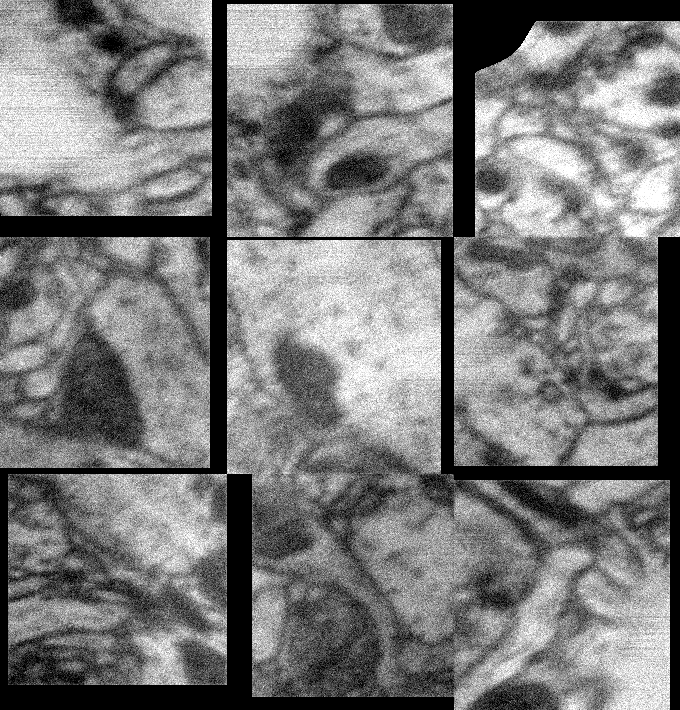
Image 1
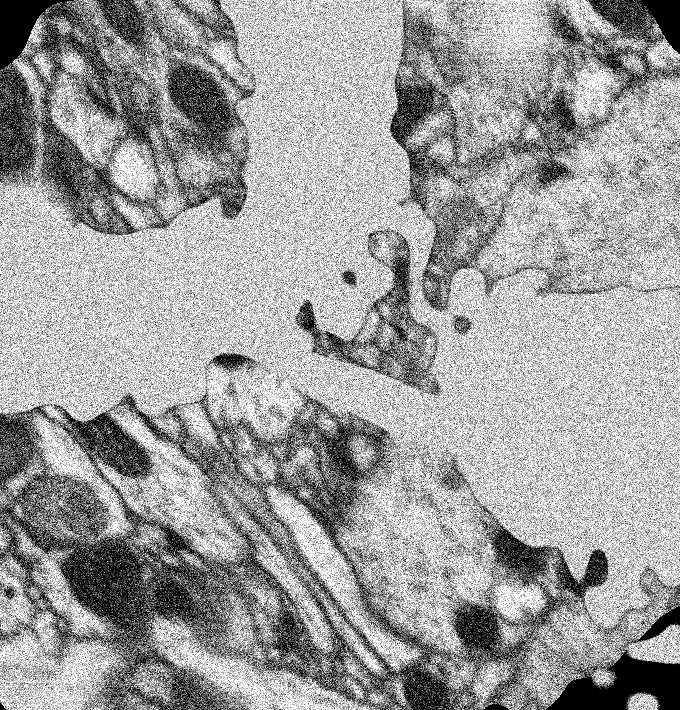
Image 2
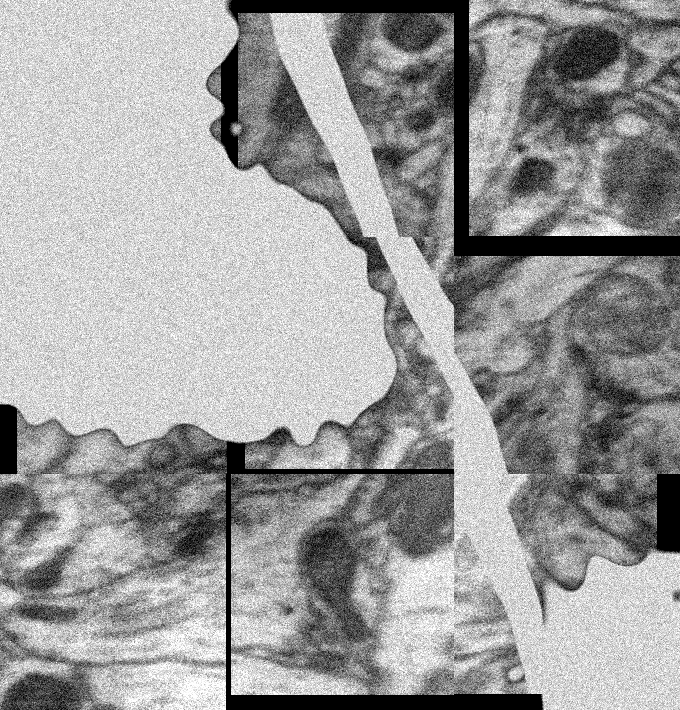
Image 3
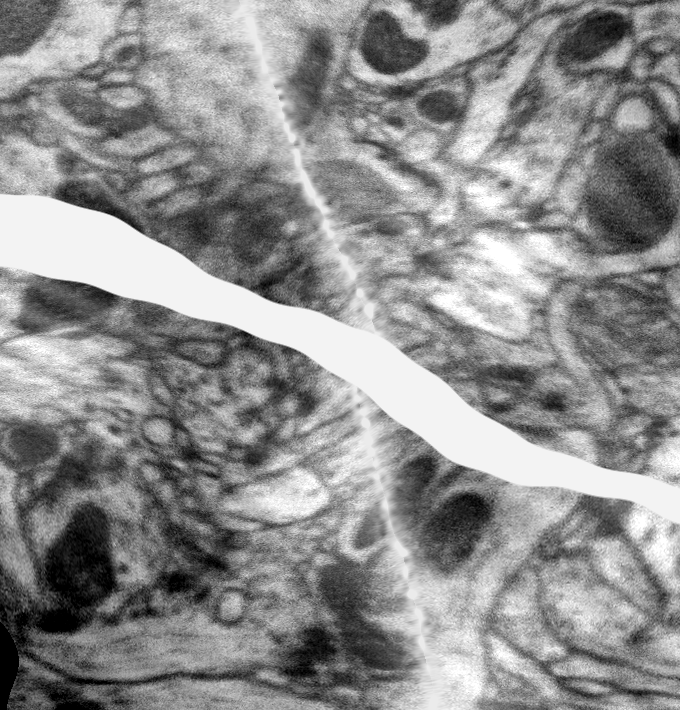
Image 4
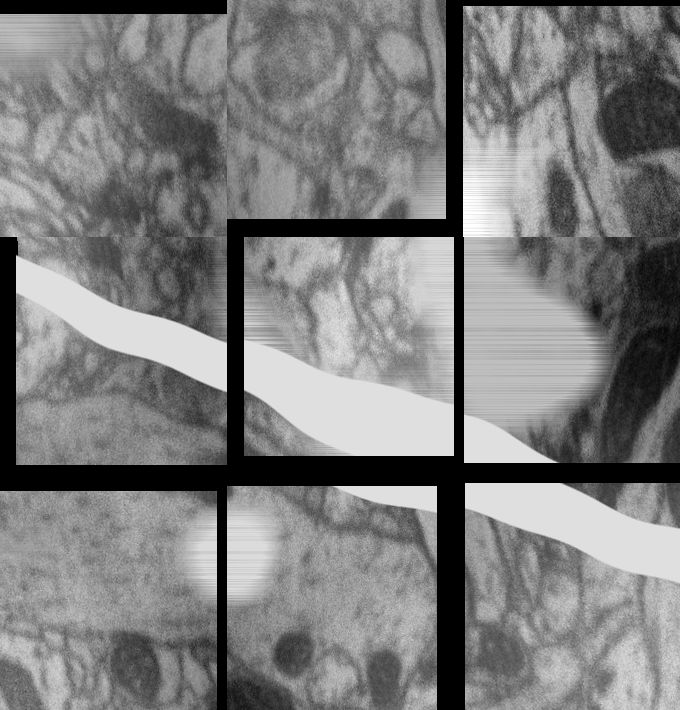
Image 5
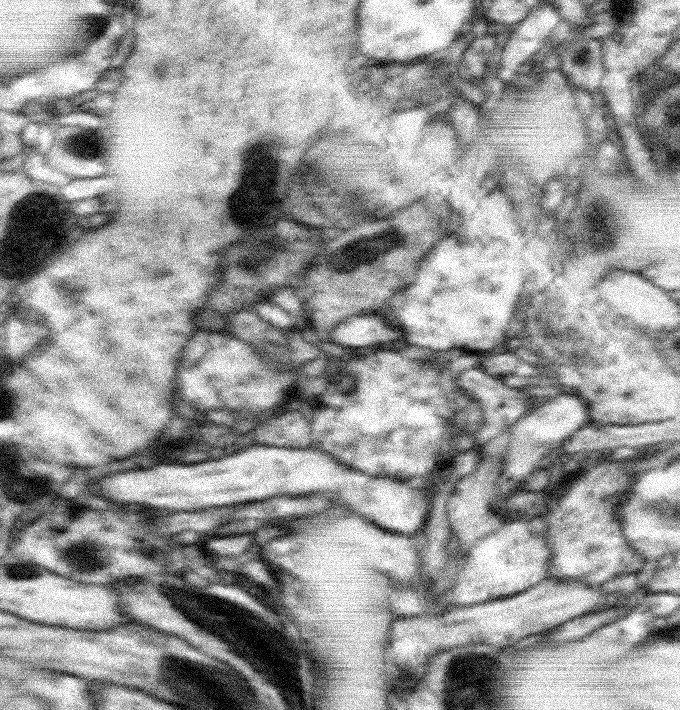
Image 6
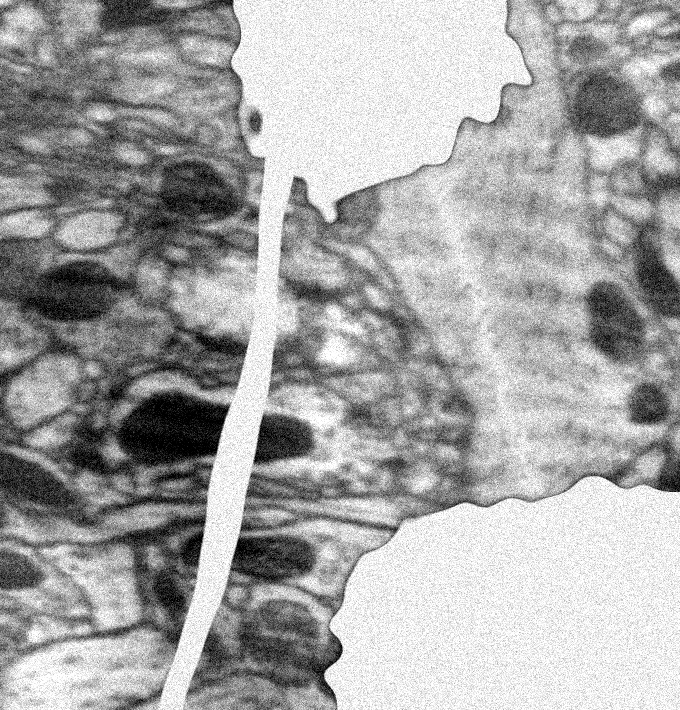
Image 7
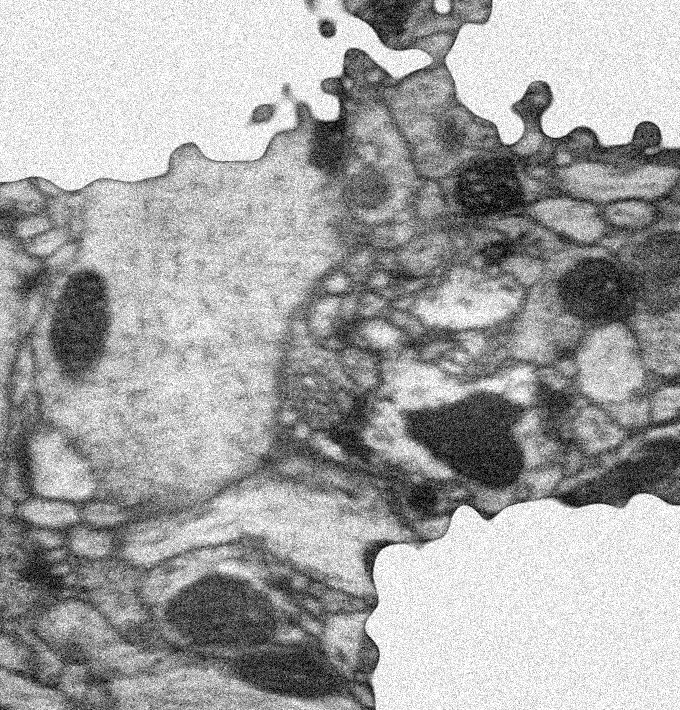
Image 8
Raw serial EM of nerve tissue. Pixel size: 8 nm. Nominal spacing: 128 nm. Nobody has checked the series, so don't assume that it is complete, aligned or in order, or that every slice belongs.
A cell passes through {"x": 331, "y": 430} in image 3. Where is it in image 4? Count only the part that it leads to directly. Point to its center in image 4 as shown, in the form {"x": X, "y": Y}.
{"x": 295, "y": 496}

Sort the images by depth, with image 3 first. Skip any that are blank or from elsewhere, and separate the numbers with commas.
3, 4, 1, 6, 5, 2, 7, 8

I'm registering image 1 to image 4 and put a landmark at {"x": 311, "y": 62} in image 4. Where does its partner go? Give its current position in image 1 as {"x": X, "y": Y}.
{"x": 268, "y": 296}

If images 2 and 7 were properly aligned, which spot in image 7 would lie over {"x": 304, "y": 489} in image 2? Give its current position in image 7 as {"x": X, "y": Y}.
{"x": 450, "y": 471}

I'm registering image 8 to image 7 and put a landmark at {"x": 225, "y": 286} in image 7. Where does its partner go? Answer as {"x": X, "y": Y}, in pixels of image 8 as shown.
{"x": 476, "y": 284}

